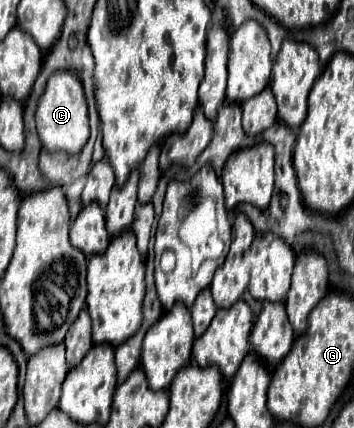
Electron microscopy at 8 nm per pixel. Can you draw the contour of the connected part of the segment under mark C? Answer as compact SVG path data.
M71 70L57 72L55 76L51 76L51 80L47 80L47 88L39 98L35 110L35 124L45 152L65 152L65 154L81 152L89 136L89 116L87 116L85 88L77 72Z

